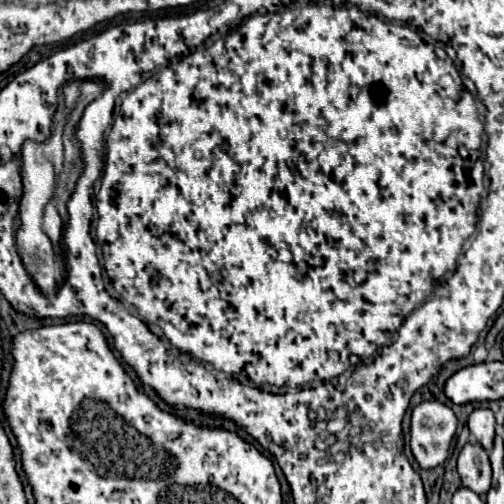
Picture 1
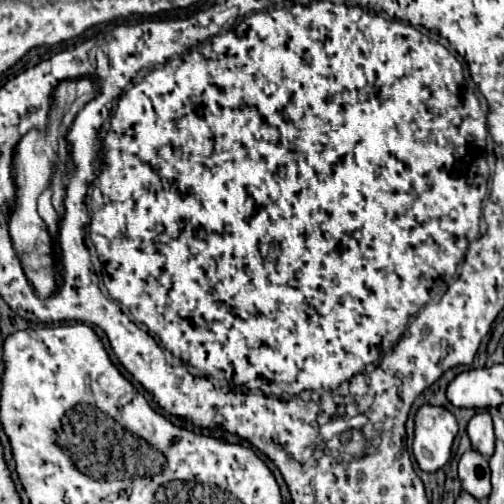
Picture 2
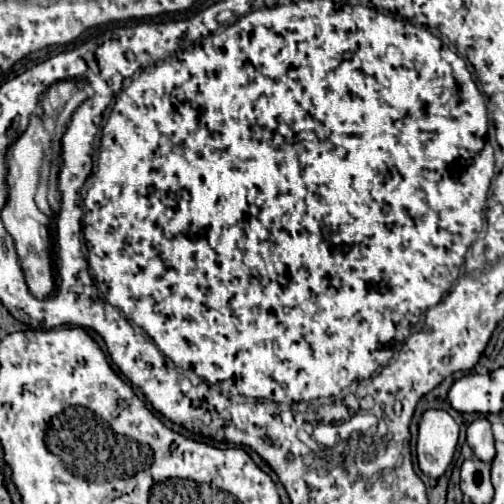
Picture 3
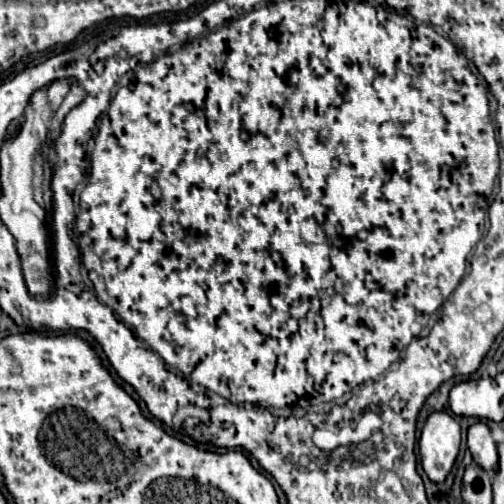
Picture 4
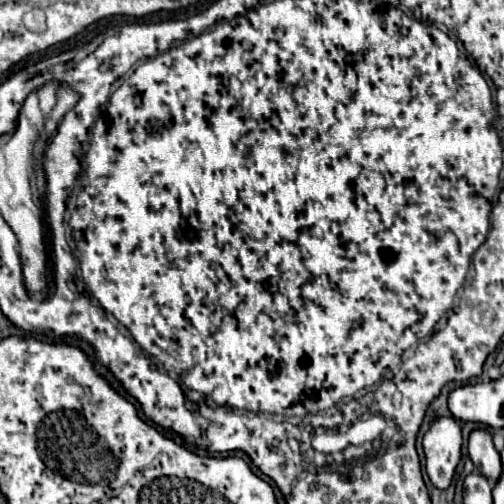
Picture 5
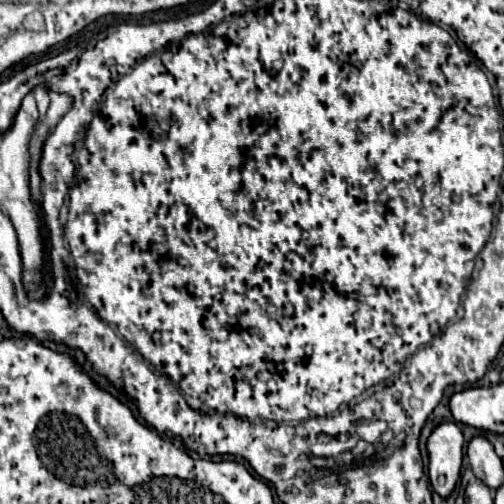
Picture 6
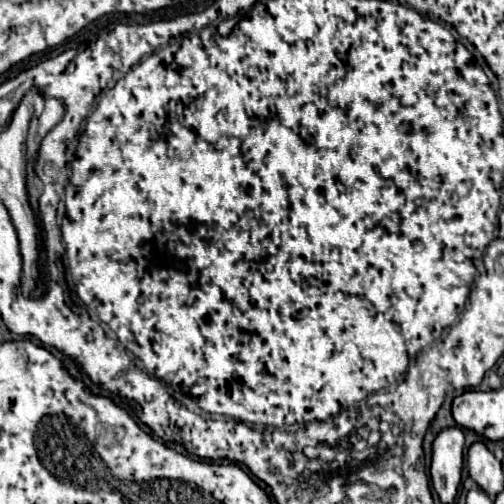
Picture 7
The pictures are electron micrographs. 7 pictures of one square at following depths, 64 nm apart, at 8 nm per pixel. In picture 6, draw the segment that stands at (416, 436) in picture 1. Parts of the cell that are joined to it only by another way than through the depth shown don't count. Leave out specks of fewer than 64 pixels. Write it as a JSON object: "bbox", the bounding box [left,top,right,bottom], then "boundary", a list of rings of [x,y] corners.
{"bbox":[428,422,464,498],"boundary":[[[454,422],[440,424],[428,438],[428,454],[430,454],[428,476],[432,488],[442,498],[448,498],[456,488],[464,456],[462,448],[464,438],[458,424]]]}

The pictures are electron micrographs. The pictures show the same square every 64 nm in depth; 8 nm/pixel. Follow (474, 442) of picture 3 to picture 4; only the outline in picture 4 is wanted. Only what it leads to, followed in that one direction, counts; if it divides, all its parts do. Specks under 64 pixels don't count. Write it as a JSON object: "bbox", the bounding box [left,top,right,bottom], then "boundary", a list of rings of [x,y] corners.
{"bbox":[468,422,498,470],"boundary":[[[482,422],[470,426],[468,430],[468,450],[472,452],[474,462],[484,470],[498,470],[498,452],[492,440],[490,428]]]}

